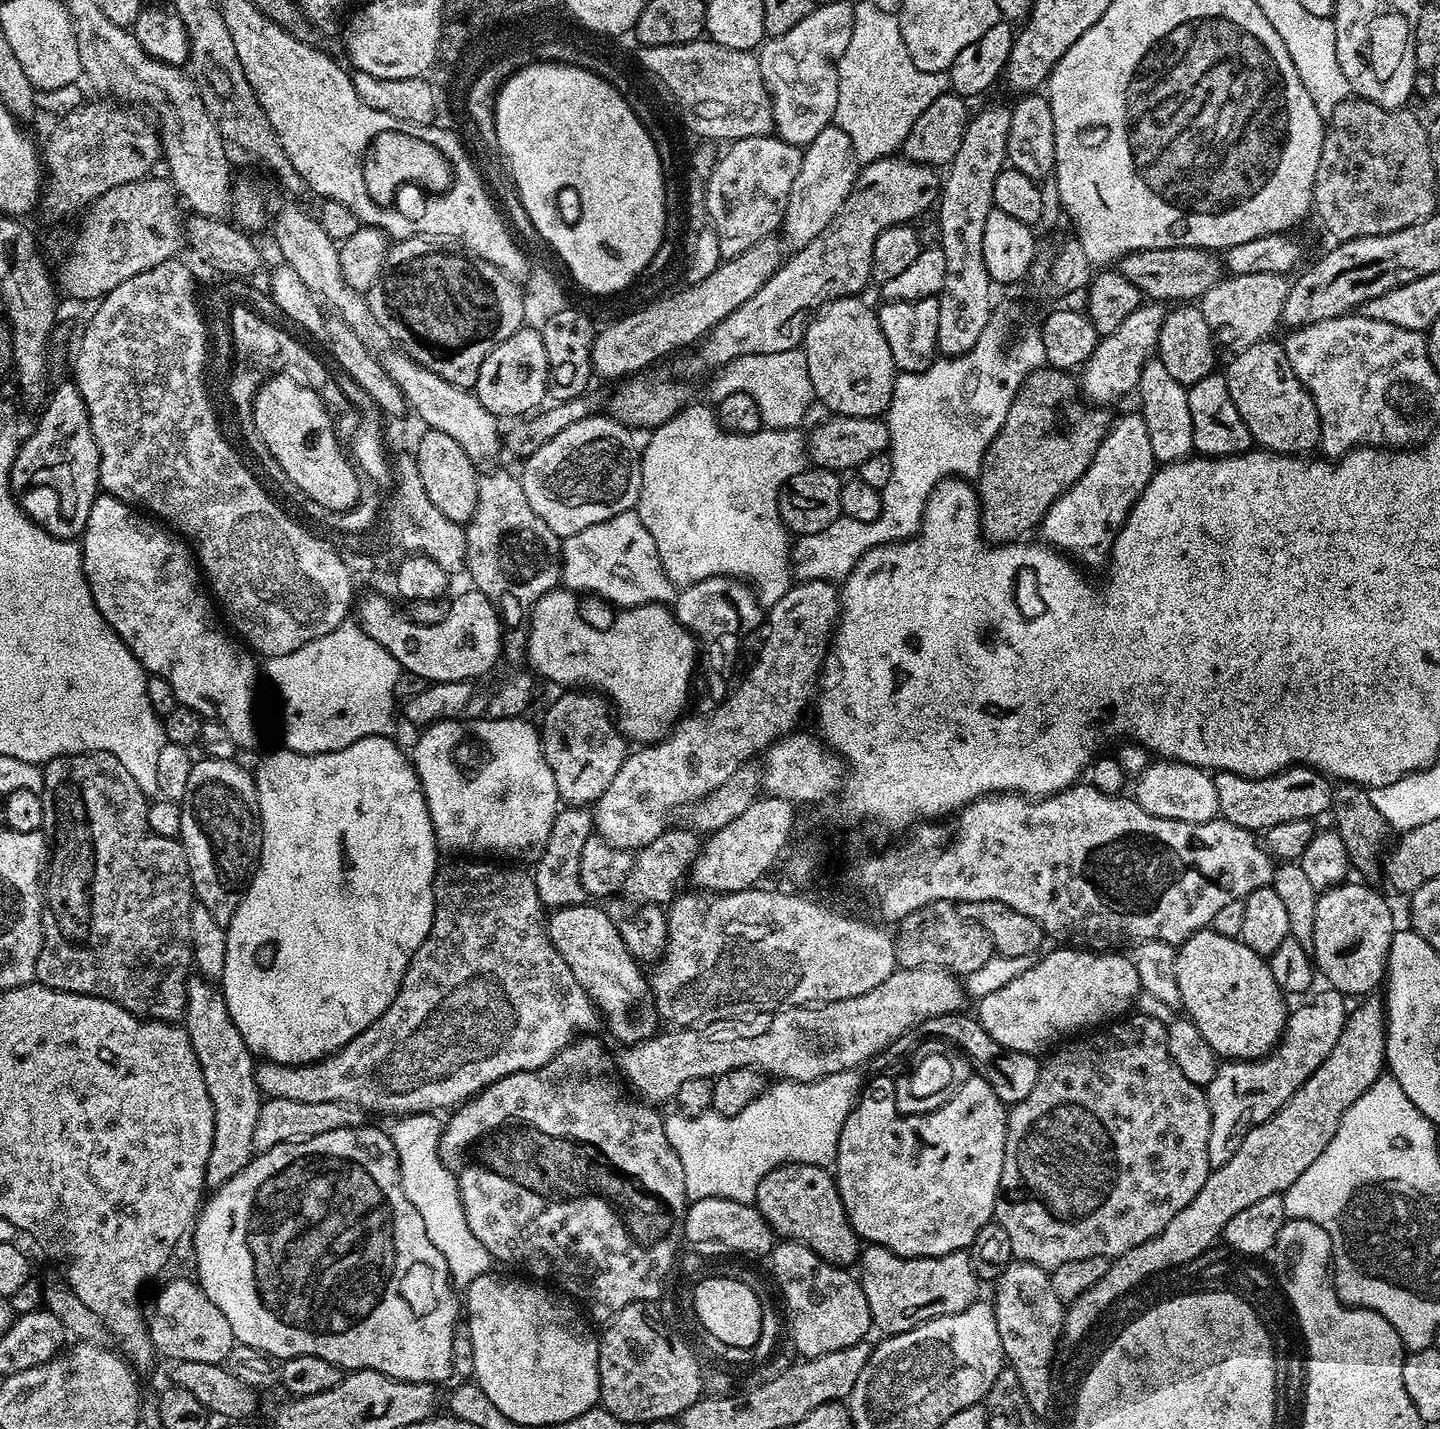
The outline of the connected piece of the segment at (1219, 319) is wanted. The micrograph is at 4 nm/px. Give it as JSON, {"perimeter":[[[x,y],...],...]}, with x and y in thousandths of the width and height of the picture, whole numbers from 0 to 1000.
{"perimeter":[[[888,190],[853,192],[838,203],[838,206],[832,211],[832,215],[835,223],[838,223],[840,231],[846,236],[848,241],[850,240],[855,245],[867,244],[875,238],[881,237],[886,226],[890,226],[895,201],[895,197]]]}

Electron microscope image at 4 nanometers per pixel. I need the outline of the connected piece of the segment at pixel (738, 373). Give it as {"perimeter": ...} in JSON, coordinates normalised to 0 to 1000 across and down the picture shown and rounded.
{"perimeter":[[[558,244],[544,246],[540,248],[515,248],[499,258],[492,270],[491,279],[500,282],[507,276],[520,276],[526,283],[528,295],[536,300],[552,300],[559,295],[562,284],[566,281],[565,267]]]}

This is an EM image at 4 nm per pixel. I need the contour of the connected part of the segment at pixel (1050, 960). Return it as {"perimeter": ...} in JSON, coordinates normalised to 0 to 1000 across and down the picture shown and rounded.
{"perimeter":[[[744,662],[734,664],[728,669],[723,668],[723,672],[699,687],[696,693],[680,698],[681,717],[697,733],[722,738],[724,733],[730,734],[740,726],[780,712],[783,705],[790,702],[793,692],[790,679],[784,670],[774,669],[772,665],[748,665]]]}

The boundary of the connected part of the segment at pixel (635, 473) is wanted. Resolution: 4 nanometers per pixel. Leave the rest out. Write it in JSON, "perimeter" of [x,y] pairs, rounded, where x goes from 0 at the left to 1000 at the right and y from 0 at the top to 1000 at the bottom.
{"perimeter":[[[412,290],[406,294],[399,295],[399,298],[393,298],[390,304],[385,304],[382,309],[374,312],[371,318],[364,323],[364,330],[360,331],[361,339],[365,343],[367,353],[390,376],[401,374],[408,369],[419,366],[432,360],[433,358],[441,356],[442,350],[444,347],[444,321],[443,311],[439,309],[440,303],[434,297],[425,293],[424,290]]]}

